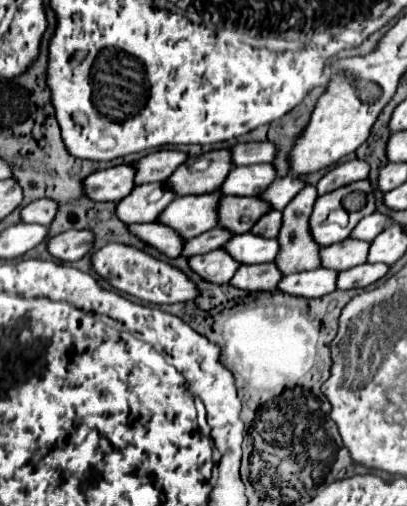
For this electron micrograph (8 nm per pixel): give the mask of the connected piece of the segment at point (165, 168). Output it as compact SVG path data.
M159 150L147 154L139 162L133 162L137 168L135 184L145 182L165 182L189 156L181 150Z

